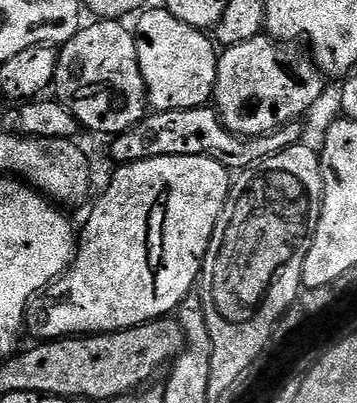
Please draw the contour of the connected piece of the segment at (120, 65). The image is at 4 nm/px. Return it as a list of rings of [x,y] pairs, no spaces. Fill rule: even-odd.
[[[98,18],[93,22],[79,27],[77,34],[61,45],[52,92],[85,131],[87,128],[113,138],[148,115],[146,87],[140,74],[133,31],[125,28],[121,19]]]

